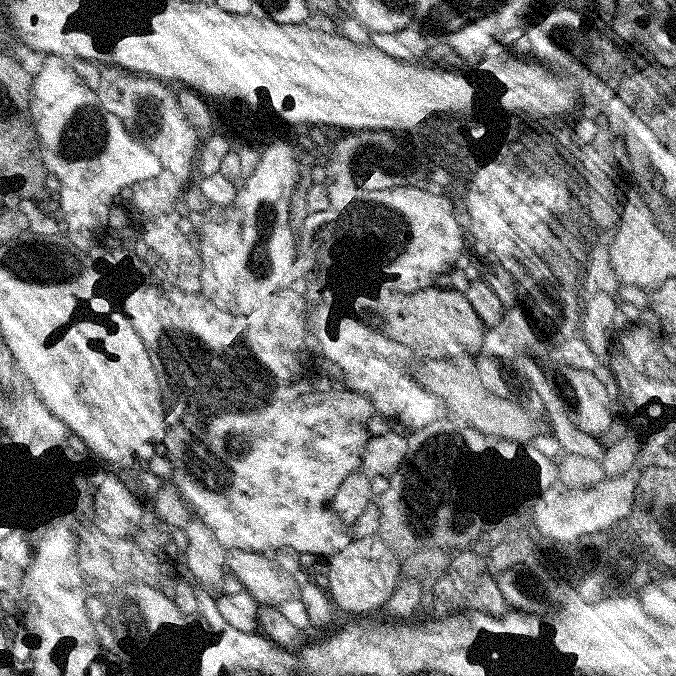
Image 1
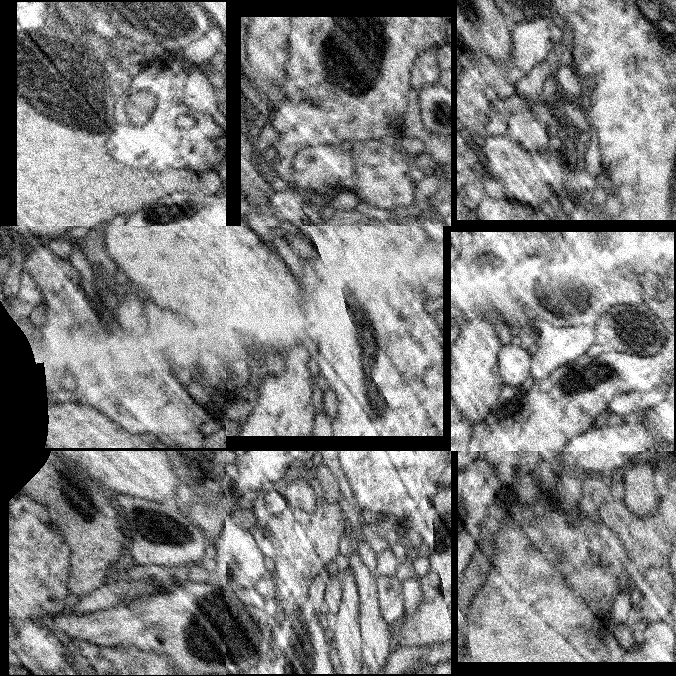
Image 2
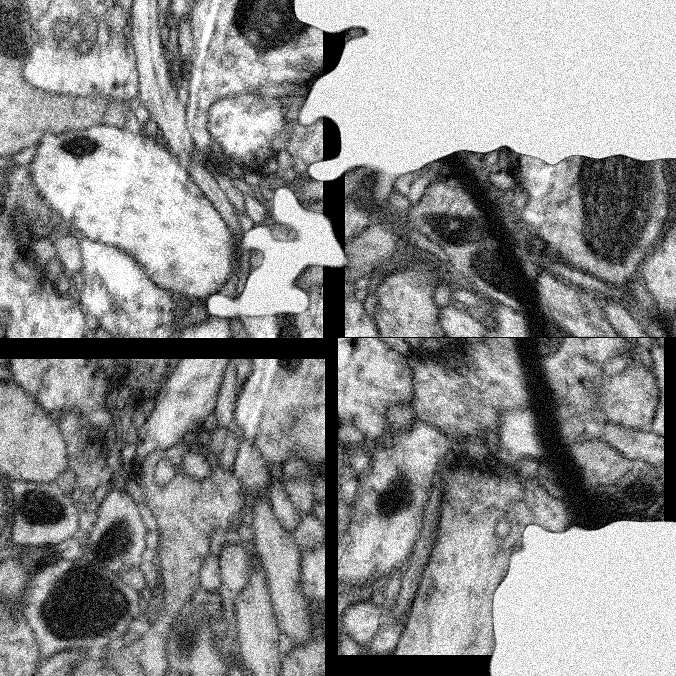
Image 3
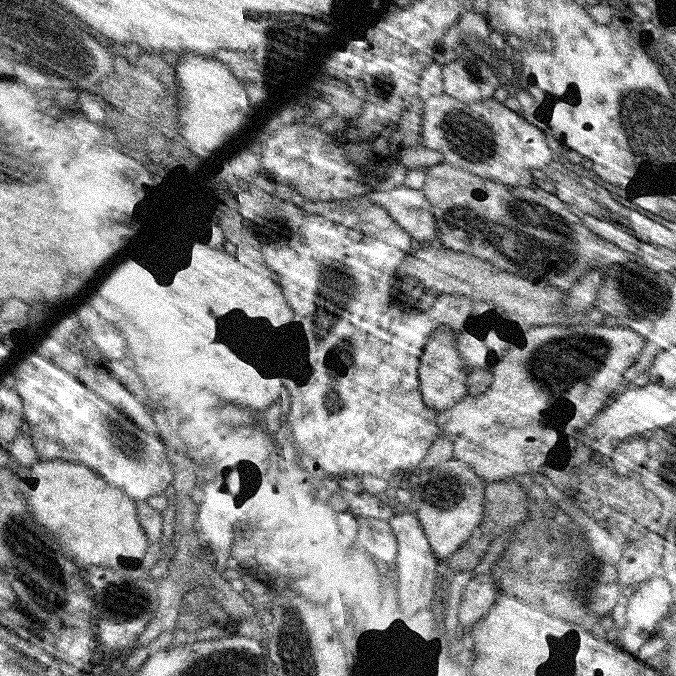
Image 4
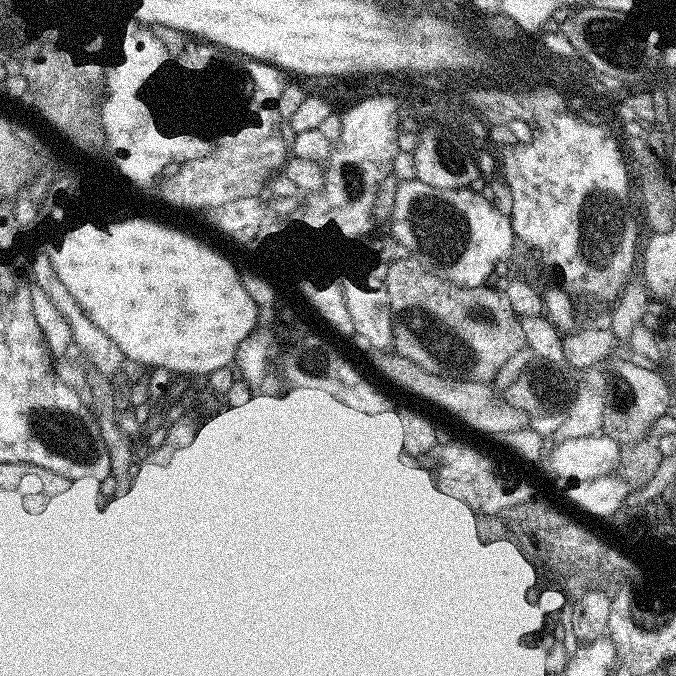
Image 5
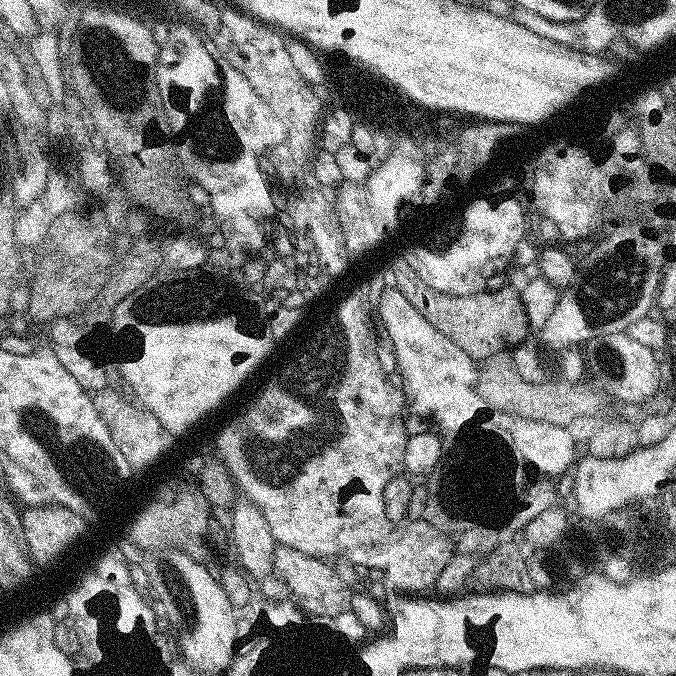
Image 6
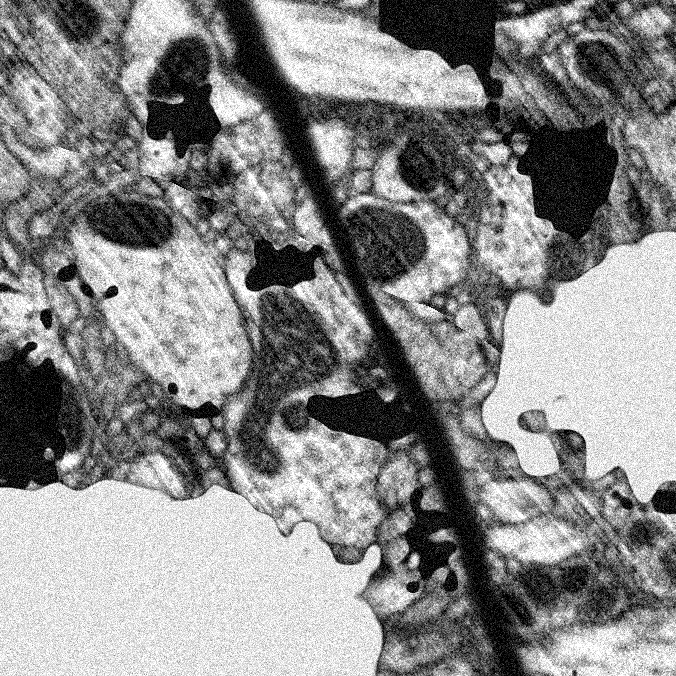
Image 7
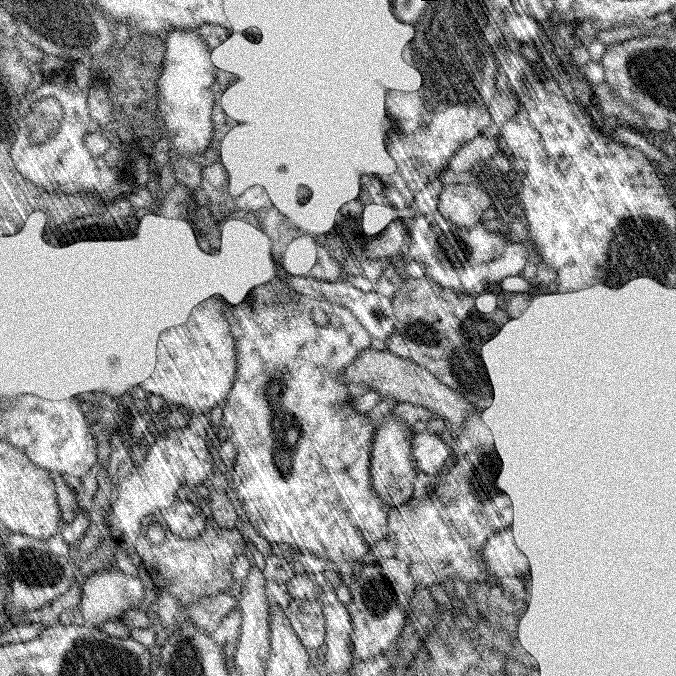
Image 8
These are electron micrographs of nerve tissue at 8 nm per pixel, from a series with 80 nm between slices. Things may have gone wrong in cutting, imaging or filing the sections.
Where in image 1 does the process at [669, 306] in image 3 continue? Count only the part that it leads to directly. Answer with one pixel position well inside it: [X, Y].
[640, 255]

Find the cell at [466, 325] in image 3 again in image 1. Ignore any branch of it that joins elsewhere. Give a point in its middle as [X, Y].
[384, 455]

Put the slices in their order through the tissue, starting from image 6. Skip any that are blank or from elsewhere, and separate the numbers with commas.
6, 1, 7, 5, 4, 8, 2, 3

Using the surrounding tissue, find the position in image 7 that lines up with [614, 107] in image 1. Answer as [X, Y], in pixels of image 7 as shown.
[632, 136]

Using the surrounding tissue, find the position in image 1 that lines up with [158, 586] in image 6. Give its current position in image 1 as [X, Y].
[109, 610]

